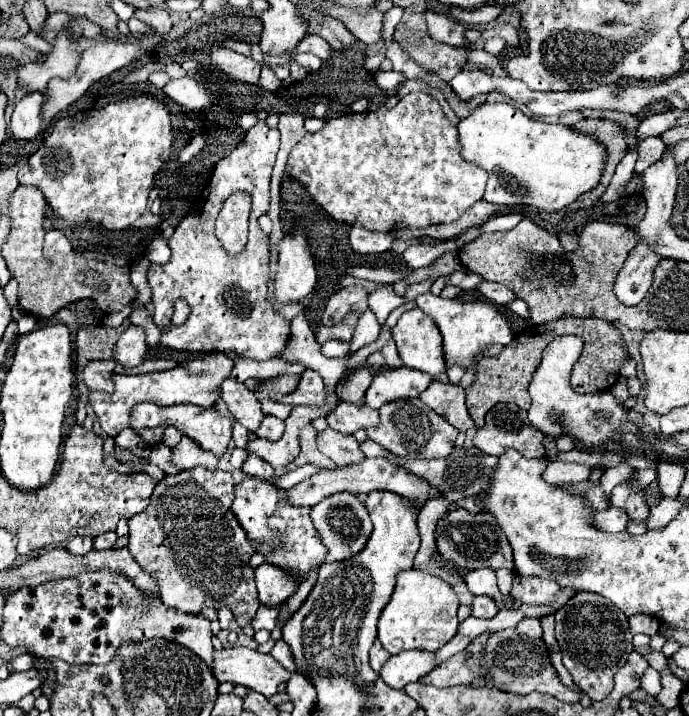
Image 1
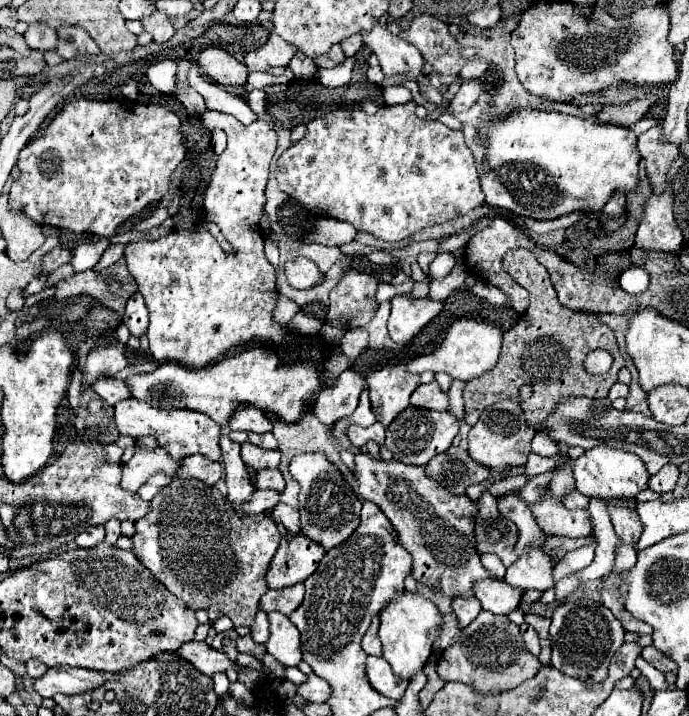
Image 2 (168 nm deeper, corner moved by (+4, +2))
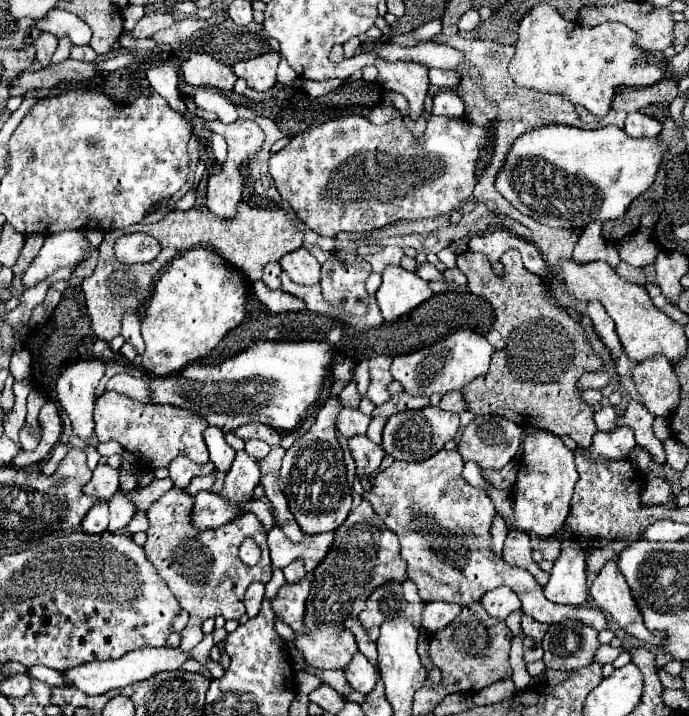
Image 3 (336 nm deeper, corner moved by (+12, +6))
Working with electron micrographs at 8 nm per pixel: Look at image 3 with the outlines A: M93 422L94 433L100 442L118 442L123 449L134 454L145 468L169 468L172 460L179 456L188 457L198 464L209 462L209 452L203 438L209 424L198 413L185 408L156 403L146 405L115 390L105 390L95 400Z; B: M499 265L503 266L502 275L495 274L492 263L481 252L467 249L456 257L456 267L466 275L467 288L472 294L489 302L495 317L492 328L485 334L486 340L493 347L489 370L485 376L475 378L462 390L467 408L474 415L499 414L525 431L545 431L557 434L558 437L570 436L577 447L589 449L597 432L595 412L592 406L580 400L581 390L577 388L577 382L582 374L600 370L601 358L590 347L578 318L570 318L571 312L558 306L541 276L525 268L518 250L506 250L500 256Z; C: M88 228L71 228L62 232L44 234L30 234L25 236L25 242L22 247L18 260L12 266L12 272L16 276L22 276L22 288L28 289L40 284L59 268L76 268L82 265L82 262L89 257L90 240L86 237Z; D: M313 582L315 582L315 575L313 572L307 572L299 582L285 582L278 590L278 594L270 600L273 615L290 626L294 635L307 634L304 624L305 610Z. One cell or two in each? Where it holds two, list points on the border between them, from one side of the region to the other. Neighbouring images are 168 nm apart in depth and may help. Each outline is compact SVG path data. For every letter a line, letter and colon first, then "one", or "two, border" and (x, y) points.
A: one
B: one
C: two, border (45, 235), (43, 244), (23, 274)
D: one

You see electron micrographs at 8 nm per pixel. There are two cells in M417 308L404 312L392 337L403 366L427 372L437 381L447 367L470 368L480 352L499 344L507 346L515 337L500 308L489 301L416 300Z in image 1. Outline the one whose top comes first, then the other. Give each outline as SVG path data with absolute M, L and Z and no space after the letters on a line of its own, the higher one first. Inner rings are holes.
M416 300L417 308L429 314L443 333L443 355L447 367L470 368L480 352L499 344L507 346L515 337L500 308L489 301Z
M420 308L404 312L392 328L403 366L427 372L437 381L447 369L443 355L443 333Z

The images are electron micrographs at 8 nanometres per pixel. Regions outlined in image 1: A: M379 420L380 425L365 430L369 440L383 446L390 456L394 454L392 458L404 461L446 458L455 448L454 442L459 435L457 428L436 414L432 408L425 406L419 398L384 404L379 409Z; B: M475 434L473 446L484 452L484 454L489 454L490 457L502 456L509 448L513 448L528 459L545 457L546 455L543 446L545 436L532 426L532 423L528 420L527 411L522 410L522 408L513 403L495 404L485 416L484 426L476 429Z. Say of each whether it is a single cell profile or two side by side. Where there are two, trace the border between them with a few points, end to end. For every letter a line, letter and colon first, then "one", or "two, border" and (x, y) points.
A: one
B: one

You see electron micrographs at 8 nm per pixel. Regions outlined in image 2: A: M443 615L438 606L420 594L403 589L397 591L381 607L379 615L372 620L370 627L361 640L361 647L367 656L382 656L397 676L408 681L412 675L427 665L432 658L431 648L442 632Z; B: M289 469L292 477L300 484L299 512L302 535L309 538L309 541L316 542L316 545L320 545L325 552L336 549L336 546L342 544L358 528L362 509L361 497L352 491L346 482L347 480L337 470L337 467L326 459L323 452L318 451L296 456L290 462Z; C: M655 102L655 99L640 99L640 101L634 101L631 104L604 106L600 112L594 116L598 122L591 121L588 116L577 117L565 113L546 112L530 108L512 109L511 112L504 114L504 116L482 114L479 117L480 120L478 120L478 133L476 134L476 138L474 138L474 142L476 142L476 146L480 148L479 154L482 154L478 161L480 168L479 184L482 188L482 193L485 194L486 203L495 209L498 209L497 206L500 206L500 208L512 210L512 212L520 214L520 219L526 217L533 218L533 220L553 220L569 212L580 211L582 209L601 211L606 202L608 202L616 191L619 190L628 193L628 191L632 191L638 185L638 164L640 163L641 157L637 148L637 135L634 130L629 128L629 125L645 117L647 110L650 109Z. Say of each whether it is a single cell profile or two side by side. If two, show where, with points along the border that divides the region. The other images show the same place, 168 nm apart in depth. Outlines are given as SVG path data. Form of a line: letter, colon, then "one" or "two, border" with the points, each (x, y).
A: two, border (379, 615), (378, 639), (382, 655)
B: one
C: two, border (598, 122), (613, 124), (628, 126)

